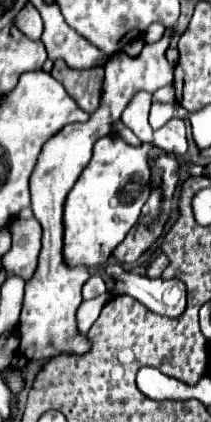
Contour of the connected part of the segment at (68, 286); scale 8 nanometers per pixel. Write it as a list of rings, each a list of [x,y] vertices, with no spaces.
[[[167,28],[159,42],[147,44],[141,56],[125,58],[125,54],[117,54],[109,66],[105,66],[105,80],[100,106],[85,124],[65,126],[61,134],[55,134],[41,150],[37,166],[31,178],[31,206],[33,214],[43,228],[43,248],[39,254],[39,266],[31,280],[25,282],[25,298],[17,324],[19,332],[19,352],[27,360],[49,360],[59,354],[77,354],[83,356],[91,350],[89,338],[79,334],[77,330],[77,308],[81,304],[81,286],[91,276],[87,266],[67,266],[63,260],[63,204],[73,188],[75,180],[89,164],[93,144],[107,136],[113,130],[113,124],[121,118],[121,112],[133,98],[137,90],[155,92],[161,86],[173,82],[173,68],[169,66],[165,52],[175,36],[175,28]]]

